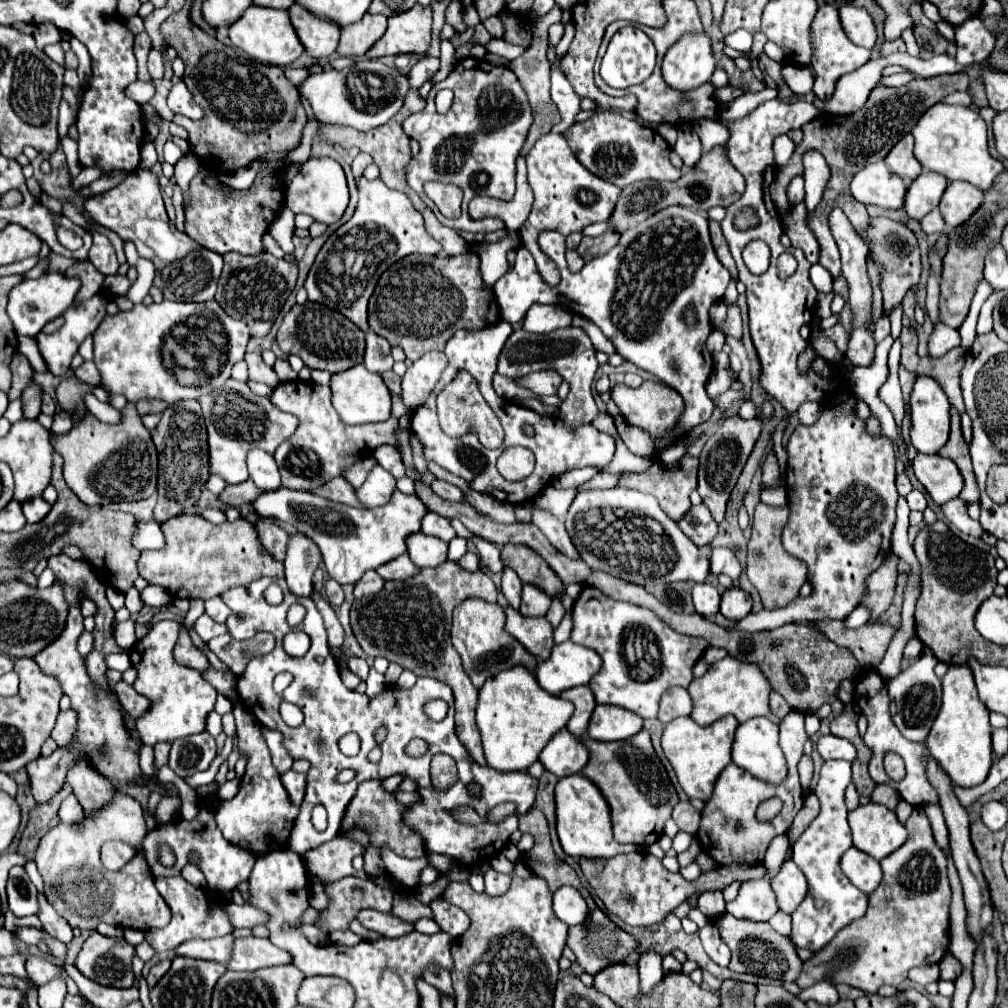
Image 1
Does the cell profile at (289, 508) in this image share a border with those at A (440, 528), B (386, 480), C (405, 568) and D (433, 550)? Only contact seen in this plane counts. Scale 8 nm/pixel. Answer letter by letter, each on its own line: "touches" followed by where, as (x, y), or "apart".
A: touches (421, 519)
B: touches (383, 505)
C: touches (390, 560)
D: touches (406, 540)

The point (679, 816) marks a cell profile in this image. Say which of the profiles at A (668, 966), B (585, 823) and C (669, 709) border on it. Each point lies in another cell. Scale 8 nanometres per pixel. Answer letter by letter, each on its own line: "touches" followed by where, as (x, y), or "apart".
A: apart
B: apart
C: apart

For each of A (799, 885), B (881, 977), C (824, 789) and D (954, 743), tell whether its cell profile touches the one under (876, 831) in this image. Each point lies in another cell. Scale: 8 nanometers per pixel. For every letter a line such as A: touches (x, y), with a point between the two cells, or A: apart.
A: apart
B: touches (901, 845)
C: touches (850, 829)
D: apart

